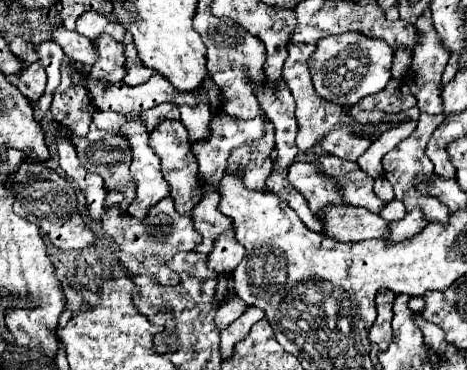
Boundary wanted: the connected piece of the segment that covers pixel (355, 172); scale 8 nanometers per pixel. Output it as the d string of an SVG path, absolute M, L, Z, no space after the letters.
M323 155L319 157L317 165L321 167L321 171L327 171L329 177L339 181L345 201L349 201L353 207L365 207L371 213L381 213L385 203L375 195L373 179L367 173L363 173L355 161Z

